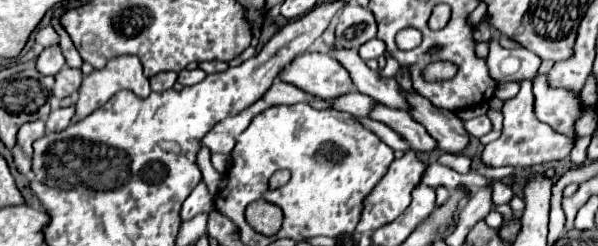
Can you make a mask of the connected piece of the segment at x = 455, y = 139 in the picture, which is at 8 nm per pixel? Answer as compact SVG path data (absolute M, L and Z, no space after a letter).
M404 92L404 98L406 98L406 104L410 106L408 110L410 116L418 124L422 124L430 136L434 136L440 150L458 154L468 146L470 136L466 136L462 120L458 120L454 112L434 108L430 100L422 100L422 96L418 94Z

